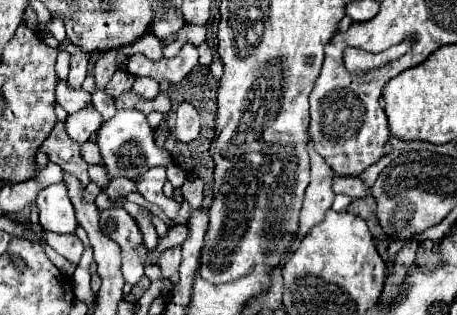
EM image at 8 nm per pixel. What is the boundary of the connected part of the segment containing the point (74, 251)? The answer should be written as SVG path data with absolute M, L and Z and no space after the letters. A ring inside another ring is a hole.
M47 233L47 243L63 257L67 257L71 263L79 263L81 255L83 255L83 243L79 241L77 235L55 235L55 233Z

